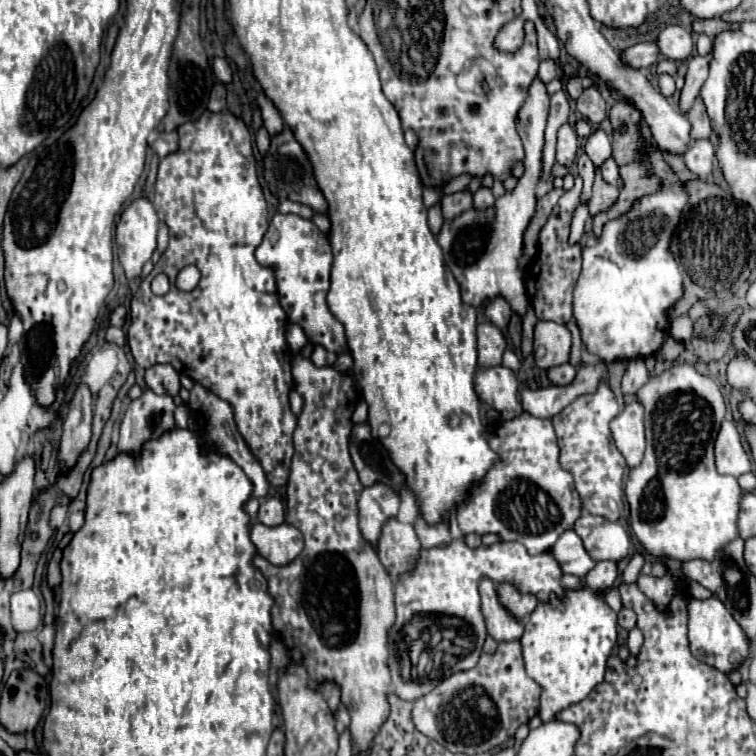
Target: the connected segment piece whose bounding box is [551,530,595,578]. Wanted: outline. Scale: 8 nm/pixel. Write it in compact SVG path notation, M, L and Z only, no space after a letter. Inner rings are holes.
M567 530L565 534L559 536L555 546L551 548L551 554L553 554L553 558L557 558L557 562L565 574L573 574L579 578L583 578L595 566L595 562L583 548L581 538L573 530Z

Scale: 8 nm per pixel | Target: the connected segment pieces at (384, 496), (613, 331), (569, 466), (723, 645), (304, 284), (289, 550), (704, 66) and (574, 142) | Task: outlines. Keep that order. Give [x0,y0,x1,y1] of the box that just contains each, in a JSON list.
[[359,484,399,550],[573,150,687,362],[553,384,628,522],[687,596,749,674],[255,212,347,354],[251,522,303,566],[679,56,711,116],[557,124,579,168]]

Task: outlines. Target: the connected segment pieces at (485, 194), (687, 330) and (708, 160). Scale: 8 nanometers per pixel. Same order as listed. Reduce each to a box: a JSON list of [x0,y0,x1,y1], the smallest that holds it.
[[473,188,495,210],[669,314,693,342],[683,140,715,176]]

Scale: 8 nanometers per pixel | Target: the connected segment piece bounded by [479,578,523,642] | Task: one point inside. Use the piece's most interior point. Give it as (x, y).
(500, 624)

